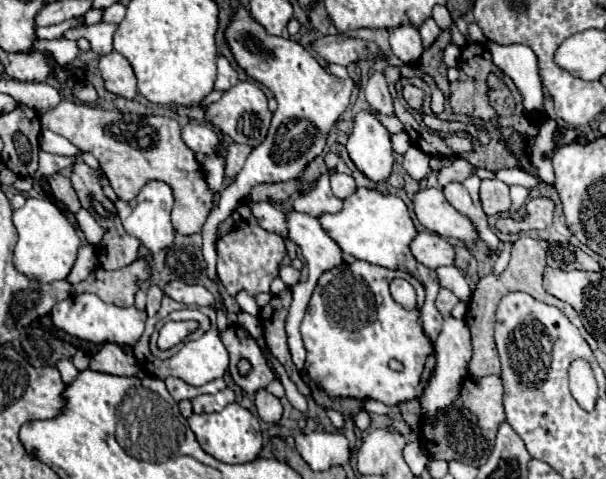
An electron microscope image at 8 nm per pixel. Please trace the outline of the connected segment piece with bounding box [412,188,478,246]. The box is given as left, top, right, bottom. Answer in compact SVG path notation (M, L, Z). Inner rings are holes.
M422 188L422 190L418 190L418 192L414 194L412 202L414 202L414 214L416 214L418 222L420 222L422 226L426 226L428 230L436 232L438 236L464 240L464 242L468 242L468 246L472 246L472 242L478 240L478 234L476 234L474 224L472 224L466 216L462 216L462 214L444 198L442 190L438 190L438 188Z

